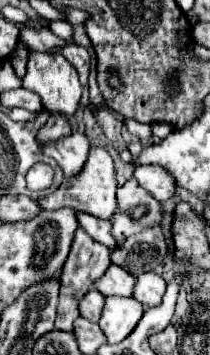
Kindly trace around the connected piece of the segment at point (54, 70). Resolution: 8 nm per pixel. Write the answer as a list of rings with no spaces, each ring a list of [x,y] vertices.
[[[30,54],[28,58],[28,70],[26,76],[22,78],[22,88],[32,90],[40,96],[42,108],[48,110],[50,114],[62,114],[62,116],[74,116],[80,98],[82,98],[82,86],[78,82],[78,72],[62,54]]]

